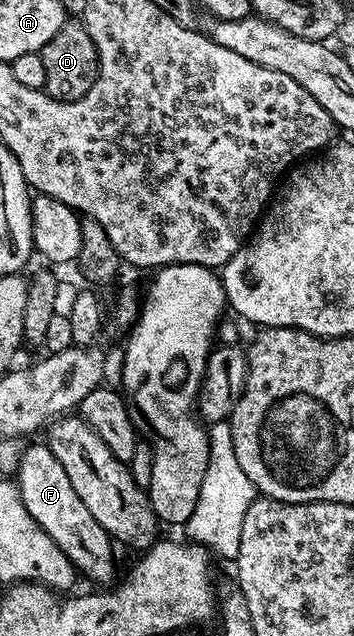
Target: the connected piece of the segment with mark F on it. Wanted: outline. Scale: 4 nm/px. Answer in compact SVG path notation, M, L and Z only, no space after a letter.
M50 445L26 447L17 471L17 485L25 508L29 508L29 516L37 520L42 530L49 532L53 544L57 544L57 548L61 548L61 552L69 556L69 560L82 577L84 574L95 582L116 581L116 547L113 545L113 539L105 532L105 528L101 528L101 524L97 524L93 512L85 508L81 496L73 492L69 475L66 474L65 468L61 468L61 460L53 456Z

